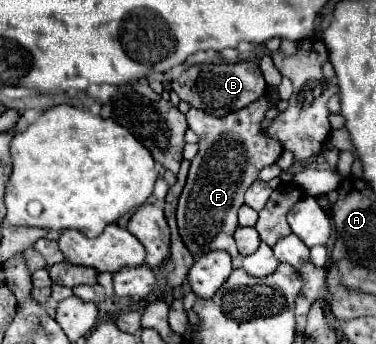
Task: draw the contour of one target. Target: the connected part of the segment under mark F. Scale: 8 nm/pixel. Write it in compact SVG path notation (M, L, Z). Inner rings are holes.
M261 98L225 118L215 118L195 108L185 114L189 128L199 136L199 152L191 162L187 184L179 198L177 224L179 234L193 256L201 256L209 250L227 250L235 262L239 260L241 254L237 252L233 232L237 228L237 210L243 204L243 194L257 180L257 172L263 166L275 164L283 152L281 144L265 138L265 132L259 126L267 110L267 100Z

